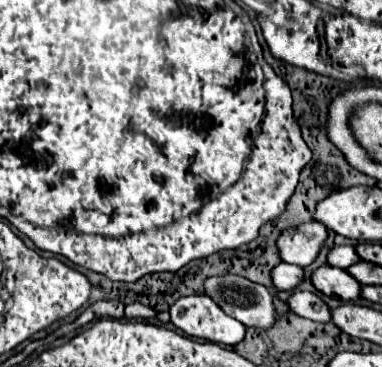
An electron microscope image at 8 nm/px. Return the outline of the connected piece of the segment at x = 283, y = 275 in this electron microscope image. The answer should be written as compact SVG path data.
M281 262L273 268L271 276L273 276L273 284L277 286L277 290L289 292L289 290L295 290L303 282L303 268Z

